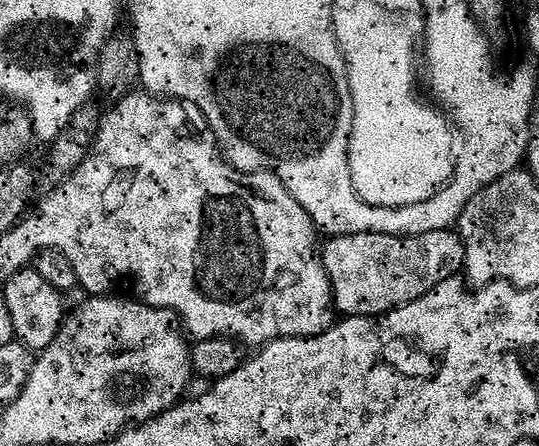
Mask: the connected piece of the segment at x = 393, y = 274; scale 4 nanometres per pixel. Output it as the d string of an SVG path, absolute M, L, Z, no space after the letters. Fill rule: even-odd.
M447 228L410 236L361 231L350 235L350 285L358 285L358 301L370 301L370 315L380 315L392 308L411 303L431 291L440 281L457 274L463 268L464 257L465 249L460 236Z

